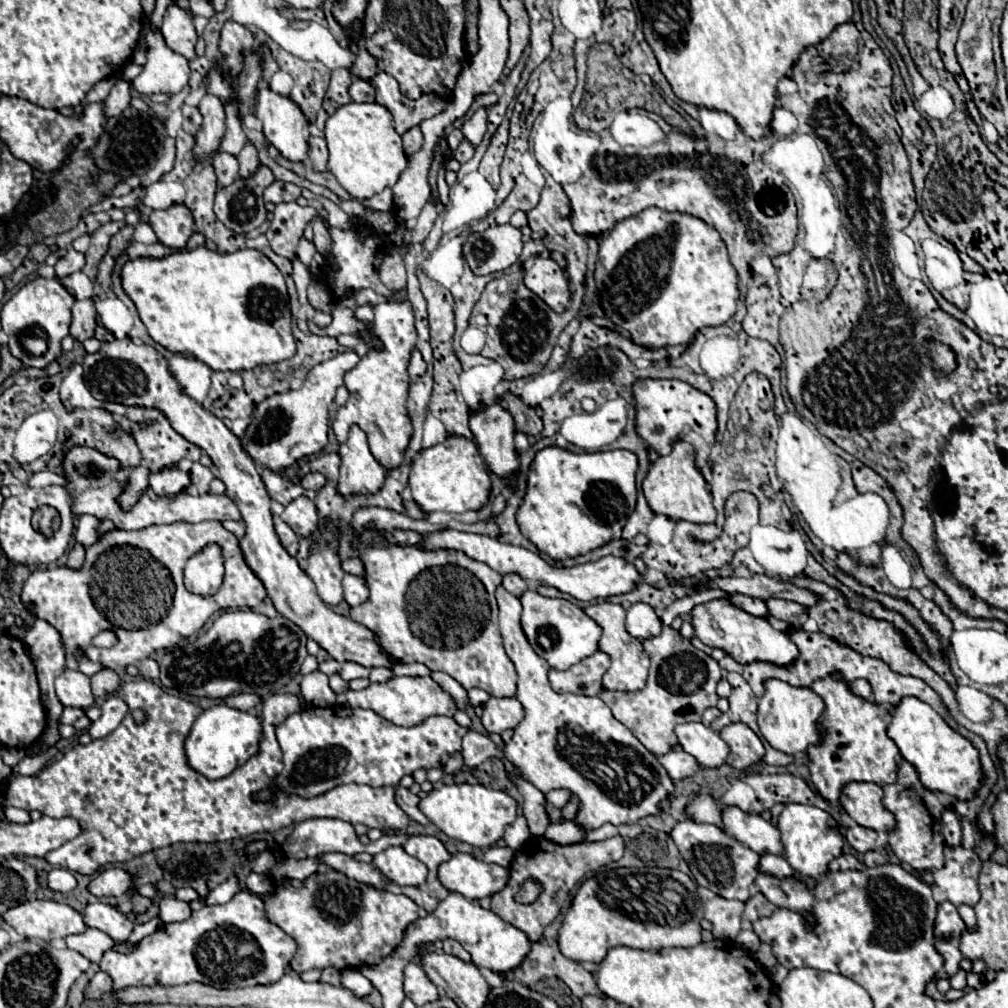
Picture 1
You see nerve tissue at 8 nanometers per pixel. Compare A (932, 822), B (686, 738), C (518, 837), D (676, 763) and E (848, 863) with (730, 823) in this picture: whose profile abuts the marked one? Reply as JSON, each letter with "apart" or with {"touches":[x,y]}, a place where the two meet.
{"A":"apart","B":"apart","C":"apart","D":"apart","E":"apart"}

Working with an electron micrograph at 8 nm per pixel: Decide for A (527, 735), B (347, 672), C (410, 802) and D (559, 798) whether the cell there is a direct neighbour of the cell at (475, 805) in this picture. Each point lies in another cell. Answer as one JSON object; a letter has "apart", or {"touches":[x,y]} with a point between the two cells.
{"A":"apart","B":"apart","C":{"touches":[423,812]},"D":"apart"}

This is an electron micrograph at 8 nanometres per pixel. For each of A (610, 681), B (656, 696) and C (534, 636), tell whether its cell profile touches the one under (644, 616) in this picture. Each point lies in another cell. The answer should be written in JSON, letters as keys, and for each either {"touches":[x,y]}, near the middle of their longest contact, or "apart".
{"A":{"touches":[625,626]},"B":{"touches":[654,635]},"C":"apart"}

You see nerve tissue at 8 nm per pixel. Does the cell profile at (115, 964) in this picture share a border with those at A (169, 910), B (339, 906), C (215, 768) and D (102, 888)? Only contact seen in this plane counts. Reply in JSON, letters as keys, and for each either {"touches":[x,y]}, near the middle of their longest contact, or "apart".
{"A":{"touches":[180,921]},"B":{"touches":[283,931]},"C":"apart","D":"apart"}

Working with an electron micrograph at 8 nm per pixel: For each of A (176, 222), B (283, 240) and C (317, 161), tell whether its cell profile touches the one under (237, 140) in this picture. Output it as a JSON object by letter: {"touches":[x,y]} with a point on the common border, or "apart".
{"A":"apart","B":"apart","C":"apart"}

